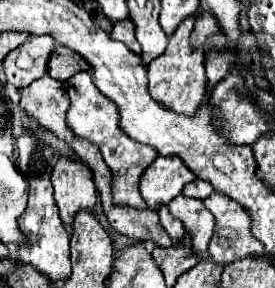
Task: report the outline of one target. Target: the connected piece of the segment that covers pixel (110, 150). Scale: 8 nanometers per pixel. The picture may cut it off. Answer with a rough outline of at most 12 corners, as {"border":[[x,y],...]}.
{"border":[[88,72],[66,82],[68,128],[98,146],[112,200],[146,208],[138,180],[158,152],[118,124]]}

